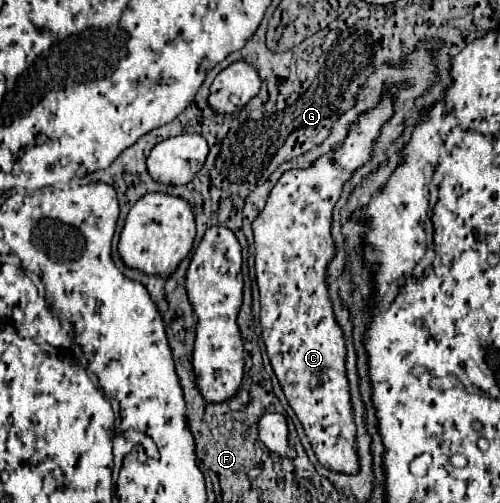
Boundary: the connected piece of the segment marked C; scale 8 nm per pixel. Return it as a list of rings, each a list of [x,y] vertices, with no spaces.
[[[384,95],[380,105],[374,111],[360,115],[358,123],[352,127],[352,131],[344,141],[344,147],[338,153],[318,159],[312,167],[285,172],[276,183],[276,187],[272,189],[264,211],[252,223],[254,241],[256,241],[254,243],[256,245],[254,247],[256,281],[260,287],[260,325],[262,325],[262,337],[266,343],[272,369],[282,385],[288,405],[294,409],[298,421],[302,423],[318,461],[324,467],[340,473],[356,473],[358,457],[354,449],[356,427],[352,419],[352,403],[348,393],[348,379],[344,373],[346,347],[344,347],[342,331],[334,321],[328,289],[324,283],[326,263],[332,259],[332,253],[334,253],[330,219],[332,219],[332,207],[340,195],[344,181],[350,177],[350,173],[356,167],[360,167],[368,159],[370,149],[376,137],[380,135],[380,127],[390,119],[390,115],[392,115],[392,99]]]

